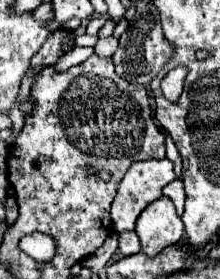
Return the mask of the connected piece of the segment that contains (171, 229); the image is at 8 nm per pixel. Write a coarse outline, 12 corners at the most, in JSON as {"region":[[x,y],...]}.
{"region":[[161,196],[139,214],[141,252],[155,256],[185,230]]}

